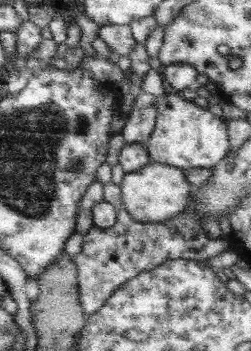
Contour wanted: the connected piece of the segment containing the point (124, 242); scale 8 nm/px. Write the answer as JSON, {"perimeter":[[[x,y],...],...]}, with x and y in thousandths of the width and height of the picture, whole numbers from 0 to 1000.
{"perimeter":[[[490,590],[466,593],[470,632],[446,650],[375,644],[347,670],[331,712],[295,749],[315,772],[323,866],[355,897],[382,892],[482,812],[574,772],[629,764],[673,741],[845,744],[924,704],[908,672],[841,678],[793,618],[713,607],[649,632],[574,635]]]}

